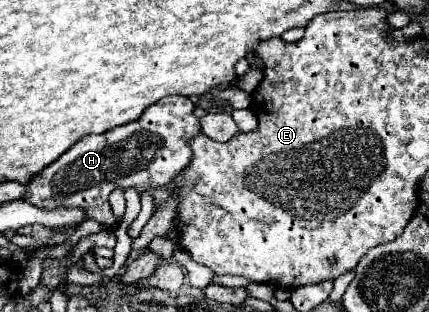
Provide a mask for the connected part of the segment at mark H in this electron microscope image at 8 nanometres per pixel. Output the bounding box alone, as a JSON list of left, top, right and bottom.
[23,97,201,227]

